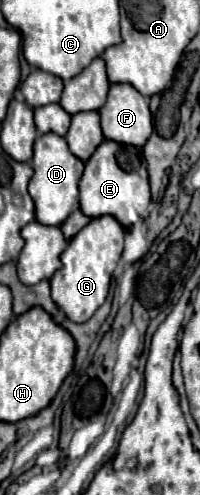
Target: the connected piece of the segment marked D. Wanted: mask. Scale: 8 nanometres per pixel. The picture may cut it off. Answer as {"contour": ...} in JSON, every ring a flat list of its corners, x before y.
{"contour":[[47,132,35,138,35,154,31,166,35,174,29,184,29,194,35,202,35,220,49,226,61,226,67,216,79,206,77,184,83,174,83,162,69,150,67,140,63,136]]}

